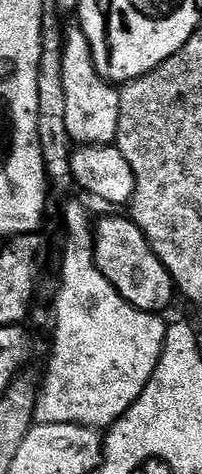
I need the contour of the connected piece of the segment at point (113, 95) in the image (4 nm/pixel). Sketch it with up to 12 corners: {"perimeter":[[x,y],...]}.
{"perimeter":[[63,40],[65,132],[91,147],[112,146],[120,92],[102,80],[89,40]]}

